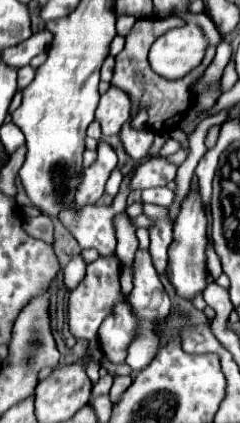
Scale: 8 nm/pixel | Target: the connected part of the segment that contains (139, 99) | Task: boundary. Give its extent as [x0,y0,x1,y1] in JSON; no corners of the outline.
[111,16,215,133]

